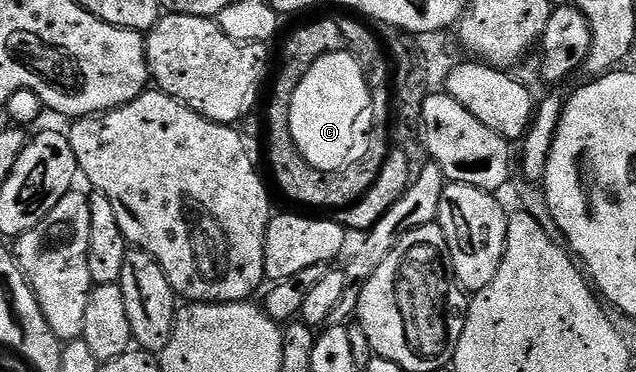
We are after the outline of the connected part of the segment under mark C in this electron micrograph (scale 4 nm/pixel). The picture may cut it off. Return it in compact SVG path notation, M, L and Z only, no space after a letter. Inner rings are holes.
M332 53L317 58L317 62L305 72L305 78L297 84L289 104L289 126L295 147L299 147L303 159L307 159L311 167L324 173L342 172L342 162L348 156L352 144L352 125L361 110L368 107L370 99L367 83L352 53Z

